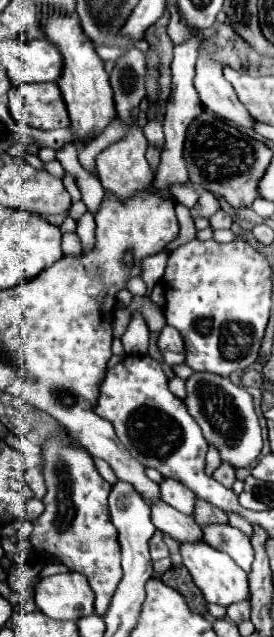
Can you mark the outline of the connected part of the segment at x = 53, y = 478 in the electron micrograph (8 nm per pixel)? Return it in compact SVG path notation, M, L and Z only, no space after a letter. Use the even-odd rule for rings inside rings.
M60 426L60 432L50 436L42 446L42 460L42 474L48 488L44 496L46 510L32 522L34 530L30 540L36 550L44 552L44 556L58 556L70 570L76 570L88 578L96 596L94 612L104 616L124 574L120 566L120 542L116 540L116 528L112 528L112 522L108 520L106 500L110 494L110 484L98 474L88 450L68 436L64 426Z

